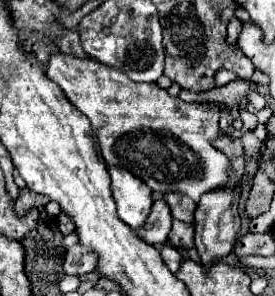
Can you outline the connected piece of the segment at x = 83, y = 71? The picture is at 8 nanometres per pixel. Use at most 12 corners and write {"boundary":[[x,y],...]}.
{"boundary":[[93,58],[47,76],[101,156],[195,202],[229,184],[217,106]]}

